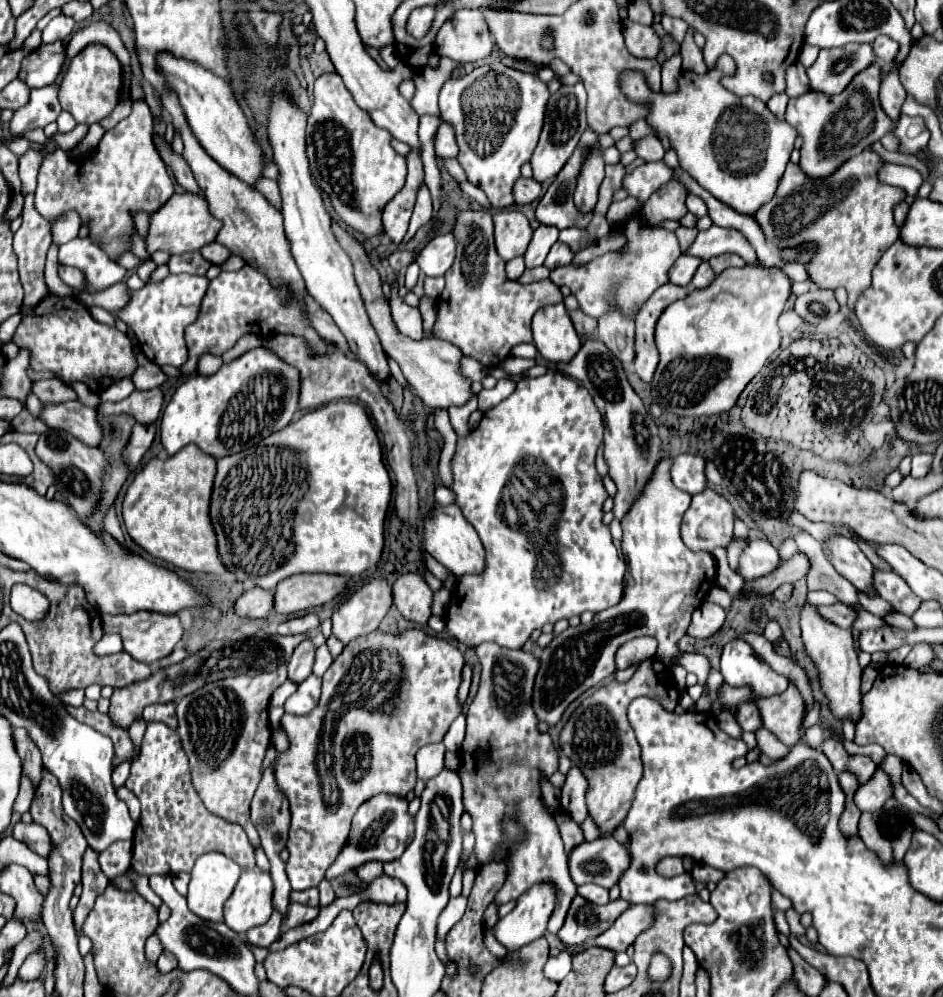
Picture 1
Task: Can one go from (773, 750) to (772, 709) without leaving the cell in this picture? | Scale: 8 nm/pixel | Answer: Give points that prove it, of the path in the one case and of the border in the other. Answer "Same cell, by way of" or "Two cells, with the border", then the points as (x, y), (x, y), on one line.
Two cells, with the border (763, 728), (776, 735), (789, 749)

